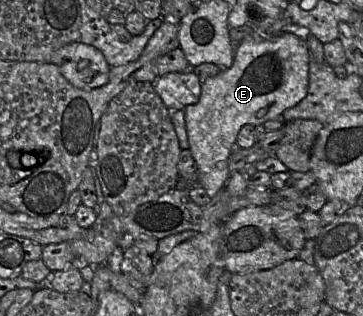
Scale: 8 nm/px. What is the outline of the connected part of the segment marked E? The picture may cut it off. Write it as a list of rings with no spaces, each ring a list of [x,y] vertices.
[[[287,31],[264,41],[244,40],[233,65],[201,85],[200,100],[184,111],[186,135],[197,165],[197,185],[214,197],[230,177],[229,157],[245,124],[263,125],[297,105],[308,93],[310,50],[303,36]]]

